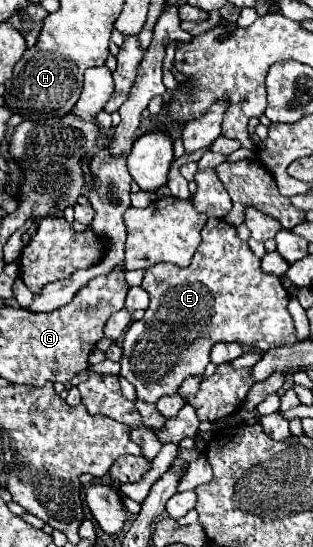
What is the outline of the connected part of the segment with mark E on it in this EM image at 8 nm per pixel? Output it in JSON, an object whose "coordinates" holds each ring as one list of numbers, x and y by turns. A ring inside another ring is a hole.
{"coordinates":[[209,217,201,231,201,245,197,247,189,267,173,267,169,263,159,263,147,269,141,287,149,293,151,305,141,321,131,323,123,339,121,357,121,377,125,377,137,389,137,399,147,403,157,403,163,395,173,395,179,385,191,375,203,375,211,347,219,341,235,341,259,351,269,351,279,345,295,343,295,325,287,311,289,293,281,285,277,275,265,273,261,269,261,259,257,259,249,245,237,237,233,225,225,219]]}

